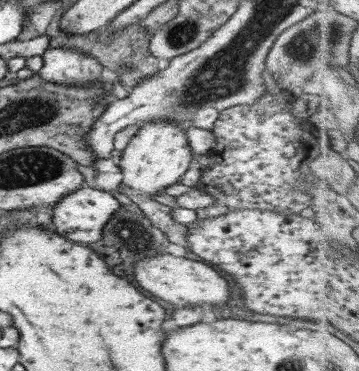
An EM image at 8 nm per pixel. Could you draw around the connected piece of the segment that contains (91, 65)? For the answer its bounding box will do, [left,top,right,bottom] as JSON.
[37,47,102,85]

